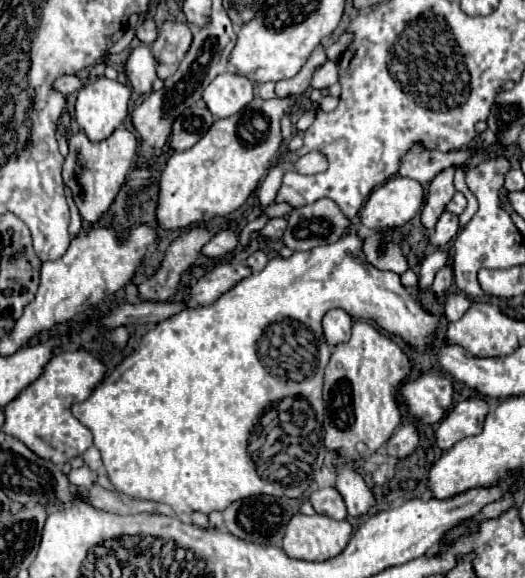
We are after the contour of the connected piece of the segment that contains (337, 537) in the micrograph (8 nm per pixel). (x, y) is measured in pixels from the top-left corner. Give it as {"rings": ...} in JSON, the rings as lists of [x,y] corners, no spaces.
{"rings":[[[294,514],[288,522],[282,550],[290,558],[322,562],[340,554],[352,534],[352,526],[342,520],[332,520],[322,514]]]}

